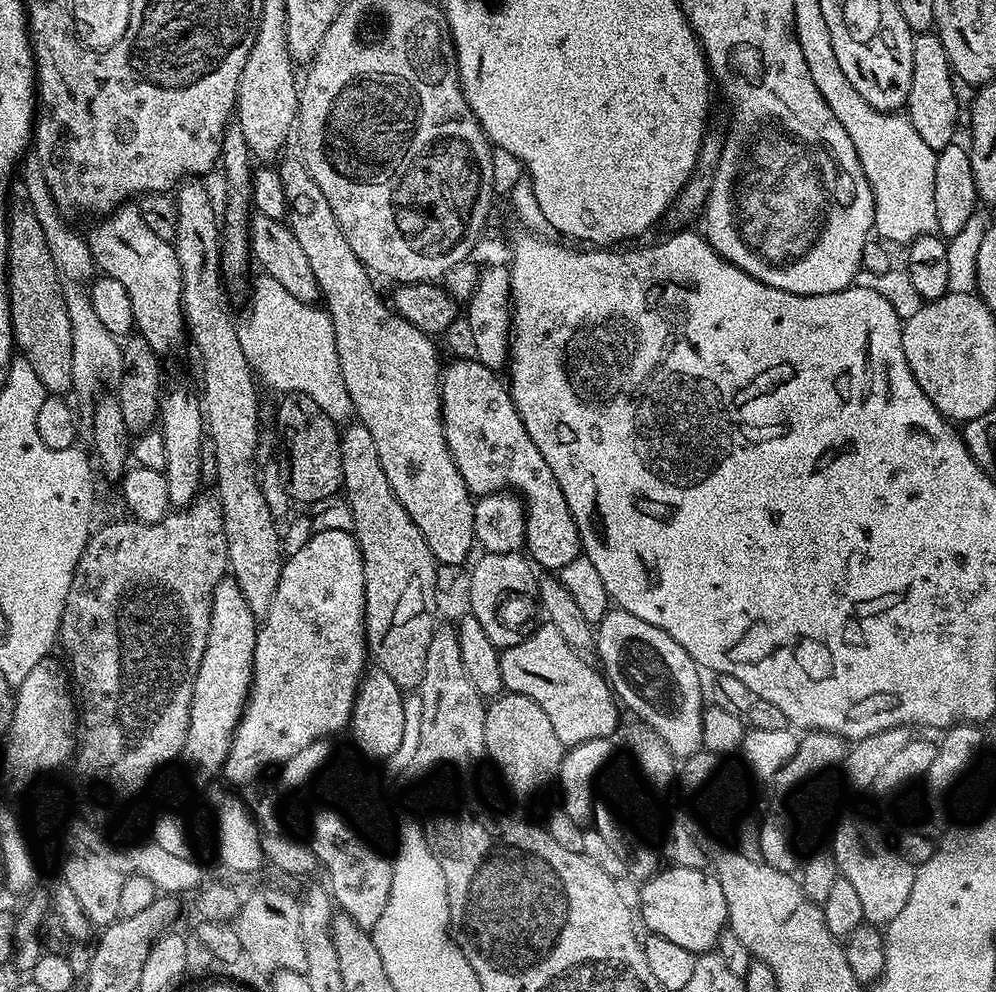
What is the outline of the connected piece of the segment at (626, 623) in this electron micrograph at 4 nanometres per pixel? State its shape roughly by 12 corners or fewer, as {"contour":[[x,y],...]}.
{"contour":[[613,607],[594,652],[617,701],[677,758],[701,751],[700,665]]}

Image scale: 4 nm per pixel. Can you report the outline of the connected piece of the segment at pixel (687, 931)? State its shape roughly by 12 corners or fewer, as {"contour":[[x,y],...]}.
{"contour":[[666,868],[639,885],[651,935],[713,951],[728,922],[718,878]]}

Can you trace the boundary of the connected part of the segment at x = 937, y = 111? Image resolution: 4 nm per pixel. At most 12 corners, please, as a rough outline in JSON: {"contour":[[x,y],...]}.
{"contour":[[934,34],[913,39],[906,105],[922,142],[956,136],[957,81]]}

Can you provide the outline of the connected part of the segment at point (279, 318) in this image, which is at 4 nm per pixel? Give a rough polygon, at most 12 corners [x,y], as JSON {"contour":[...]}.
{"contour":[[260,274],[238,327],[263,387],[353,415],[323,307]]}

